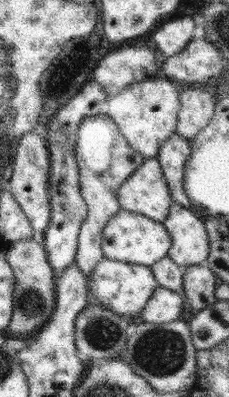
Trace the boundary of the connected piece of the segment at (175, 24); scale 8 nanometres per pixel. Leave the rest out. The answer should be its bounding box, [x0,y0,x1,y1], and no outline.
[152,16,193,59]

